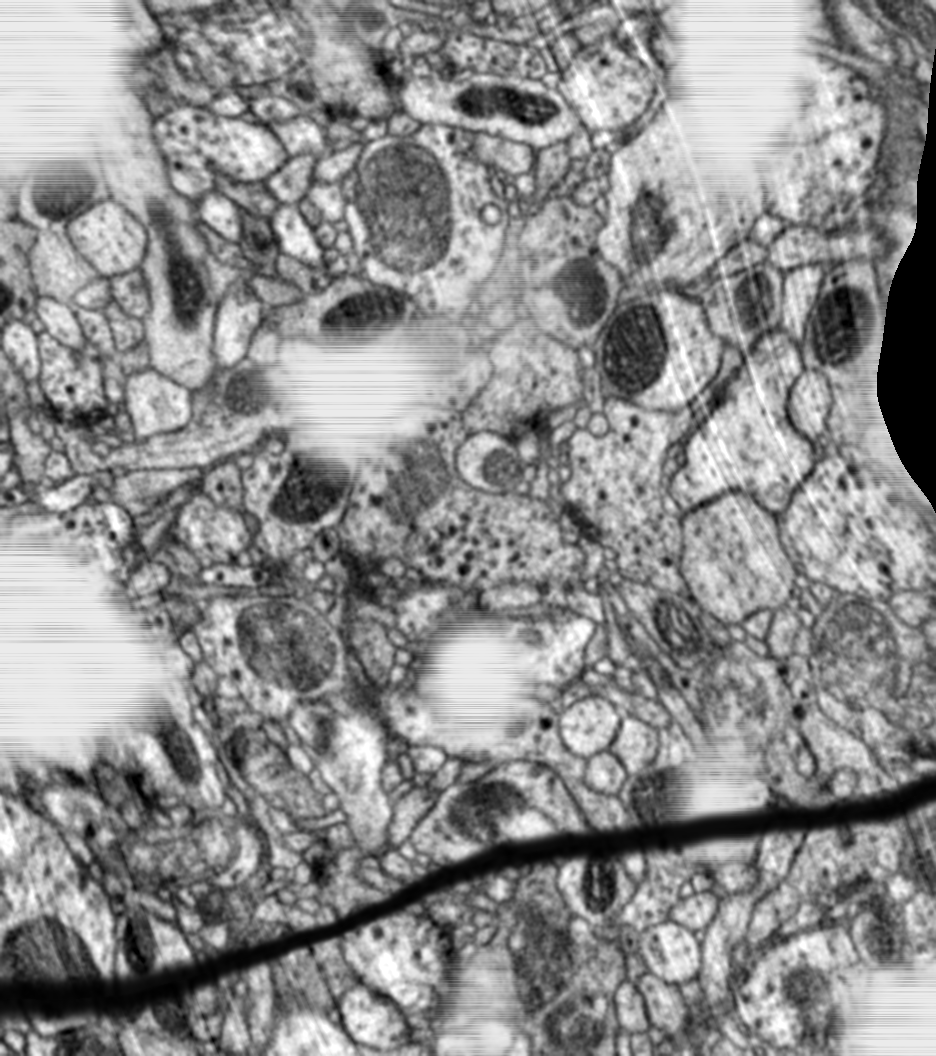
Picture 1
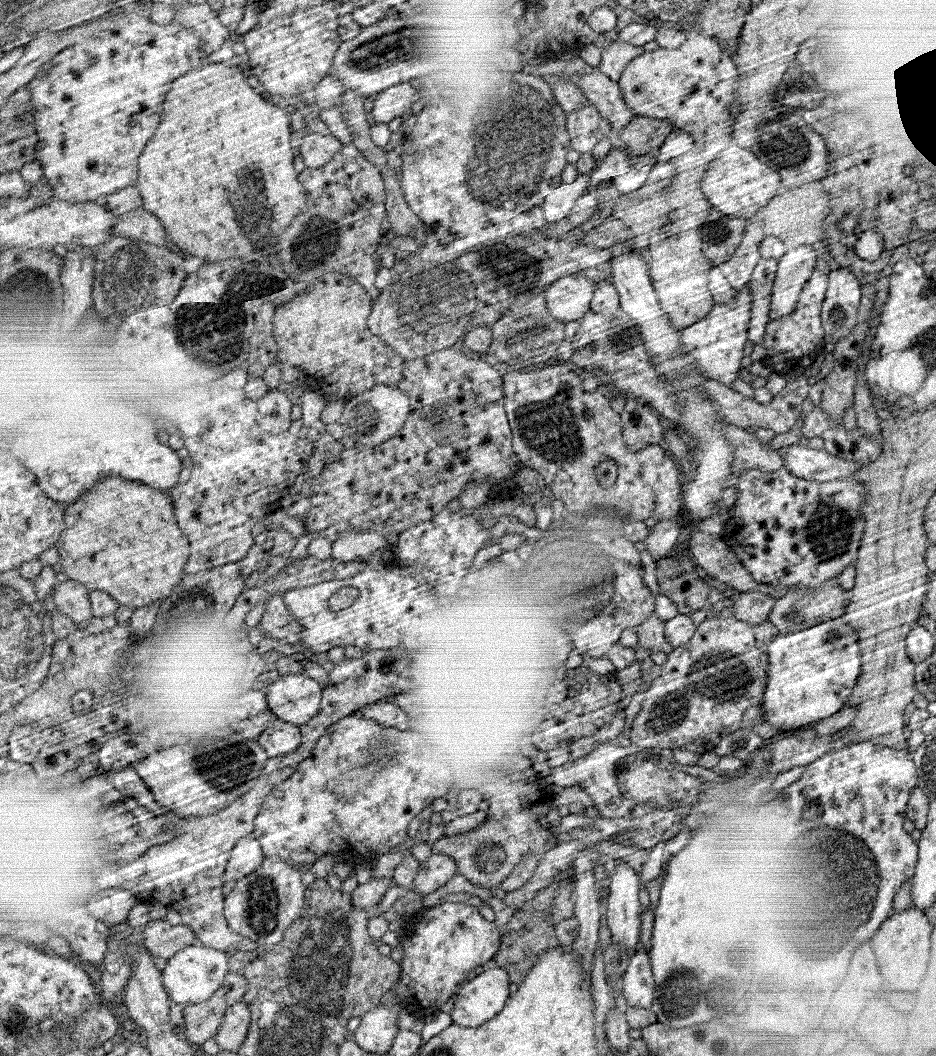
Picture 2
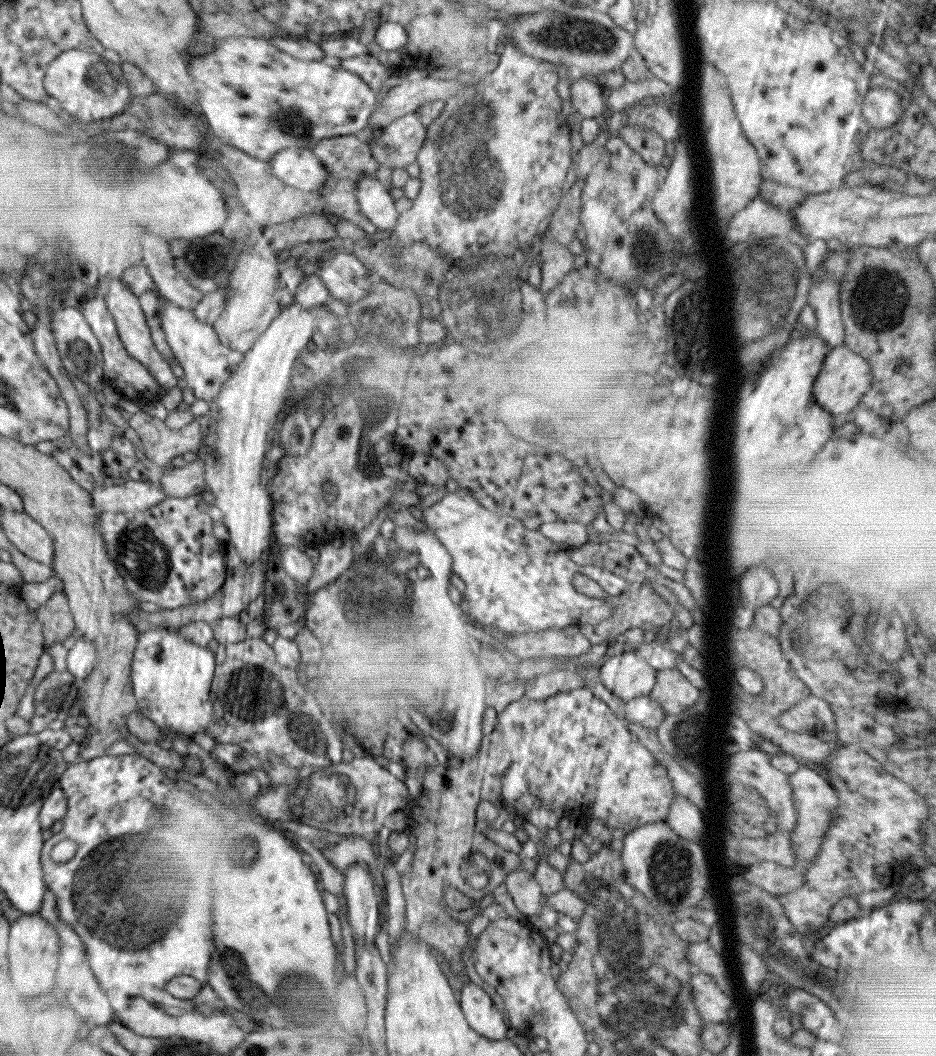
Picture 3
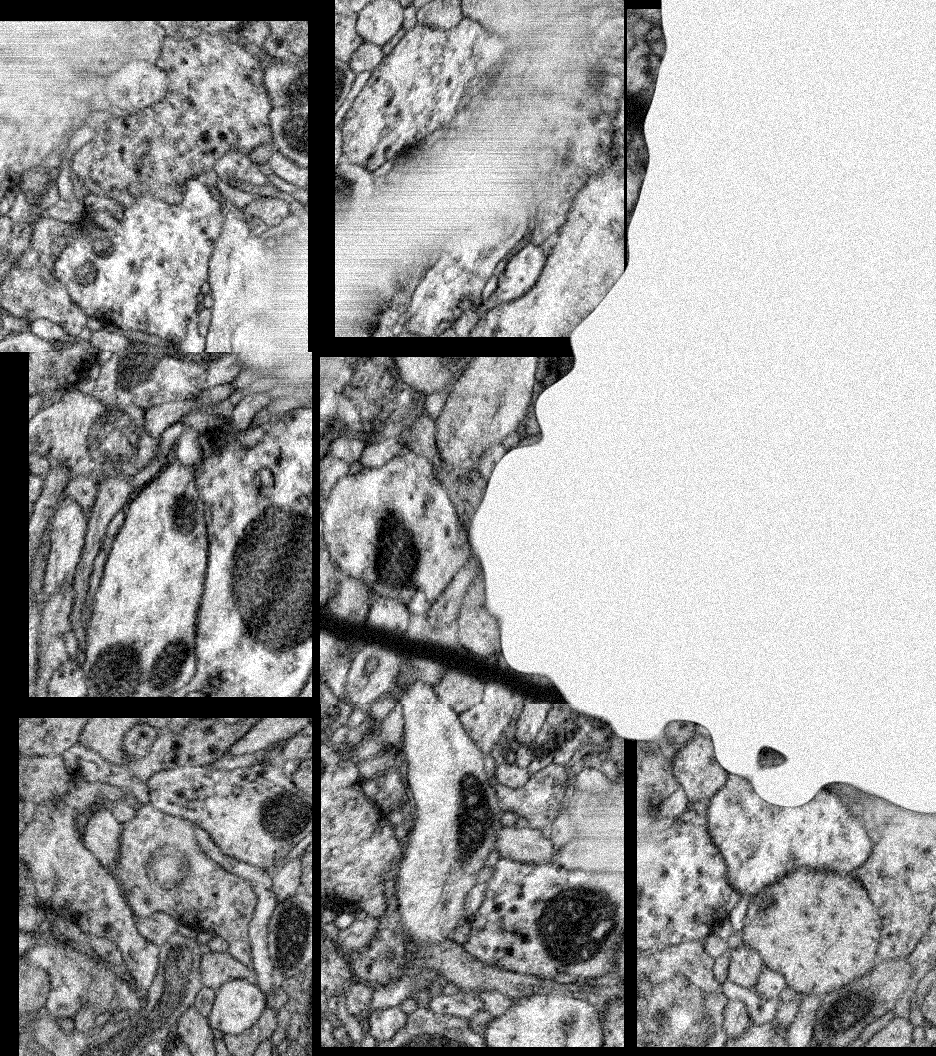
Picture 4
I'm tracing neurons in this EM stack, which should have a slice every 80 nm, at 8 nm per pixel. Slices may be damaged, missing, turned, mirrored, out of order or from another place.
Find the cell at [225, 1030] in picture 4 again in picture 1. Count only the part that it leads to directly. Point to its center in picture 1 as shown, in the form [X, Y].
[675, 954]

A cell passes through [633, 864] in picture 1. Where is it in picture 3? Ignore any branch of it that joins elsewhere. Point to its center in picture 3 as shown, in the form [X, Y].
[687, 820]

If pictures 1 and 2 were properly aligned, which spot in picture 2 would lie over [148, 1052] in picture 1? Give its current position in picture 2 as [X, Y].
[701, 1045]

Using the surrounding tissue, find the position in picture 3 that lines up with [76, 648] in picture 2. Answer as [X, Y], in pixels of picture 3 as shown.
[752, 635]

